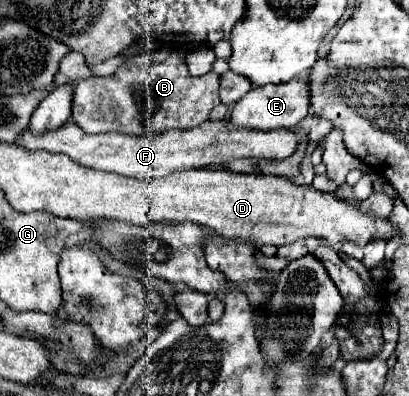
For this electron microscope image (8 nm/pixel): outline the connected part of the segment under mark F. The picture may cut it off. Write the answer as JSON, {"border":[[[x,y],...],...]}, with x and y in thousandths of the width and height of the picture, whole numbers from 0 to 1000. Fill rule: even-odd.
{"border":[[[164,308],[134,333],[110,333],[105,343],[76,343],[76,333],[46,338],[42,364],[66,369],[66,379],[115,379],[125,389],[164,389],[198,419],[262,429],[301,444],[330,449],[389,449],[428,429],[467,429],[511,414],[545,414],[575,399],[702,399],[716,389],[726,354],[707,323],[682,323],[682,333],[604,333],[604,323],[575,323],[545,308],[496,308],[487,323],[428,328],[394,343],[301,343],[286,333],[262,338],[213,338],[188,313]]]}

